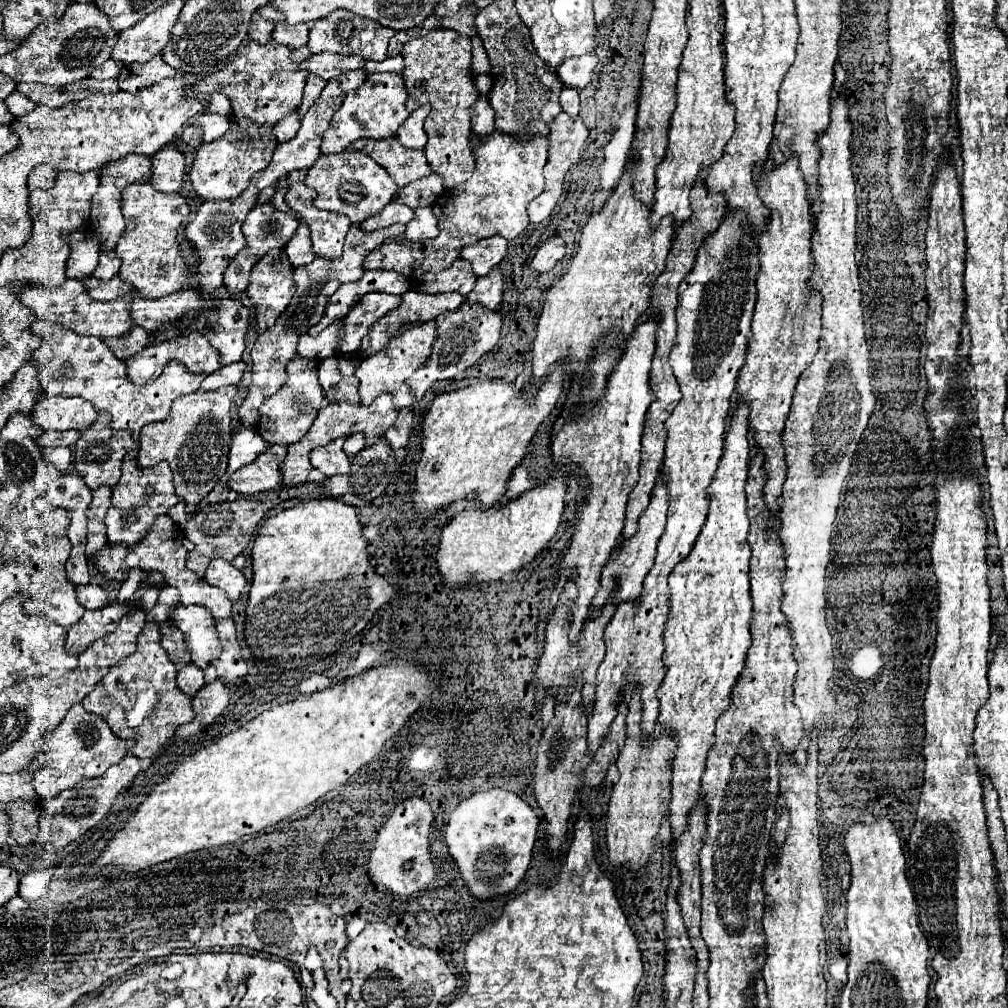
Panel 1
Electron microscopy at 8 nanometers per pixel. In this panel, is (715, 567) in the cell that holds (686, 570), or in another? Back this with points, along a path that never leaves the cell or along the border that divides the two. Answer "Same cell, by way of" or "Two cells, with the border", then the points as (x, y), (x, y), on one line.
Same cell, by way of (686, 569)

